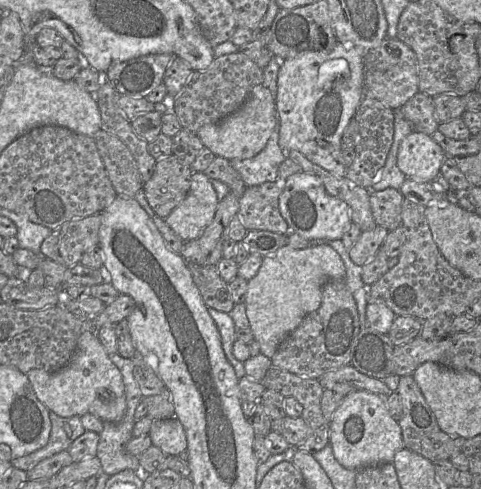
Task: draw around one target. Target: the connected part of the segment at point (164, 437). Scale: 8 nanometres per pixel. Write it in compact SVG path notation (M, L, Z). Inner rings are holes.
M176 417L153 420L149 436L152 445L166 454L178 456L188 447L184 427Z

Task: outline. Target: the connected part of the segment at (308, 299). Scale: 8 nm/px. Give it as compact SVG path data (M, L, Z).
M329 244L296 249L285 245L265 256L257 274L248 281L246 314L260 351L272 358L282 341L304 317L317 310L322 302L323 286L330 280L345 280L343 260Z

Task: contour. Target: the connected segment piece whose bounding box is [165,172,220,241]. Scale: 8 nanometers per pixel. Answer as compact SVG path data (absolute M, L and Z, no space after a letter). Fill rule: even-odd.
M193 172L186 198L165 221L183 241L194 240L213 221L219 202L209 177L204 172Z

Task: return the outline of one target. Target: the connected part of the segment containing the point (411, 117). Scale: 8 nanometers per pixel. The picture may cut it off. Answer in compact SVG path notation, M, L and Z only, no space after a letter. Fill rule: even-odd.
M418 92L399 108L414 132L434 134L439 126L435 118L433 97Z

